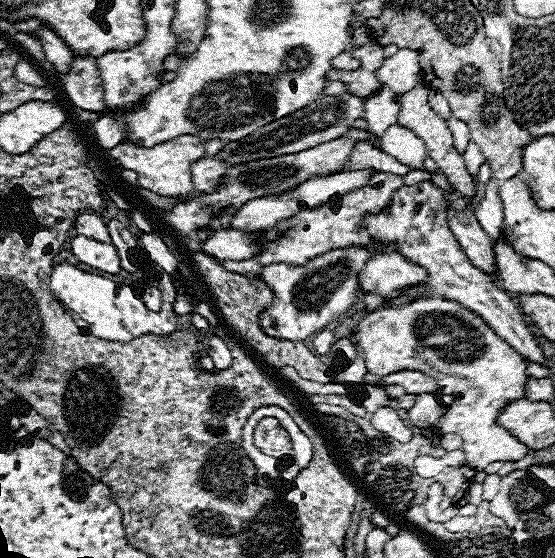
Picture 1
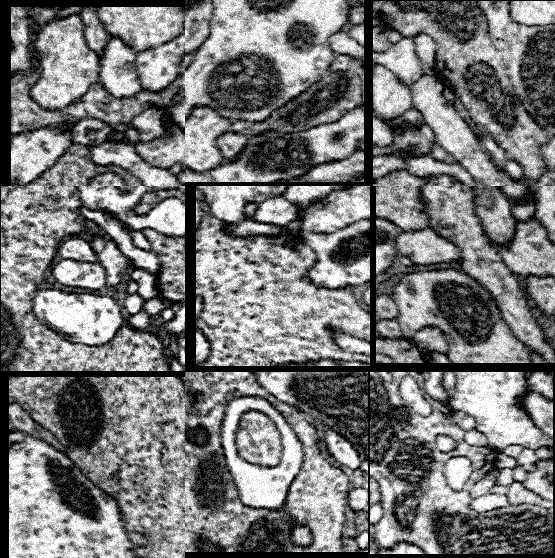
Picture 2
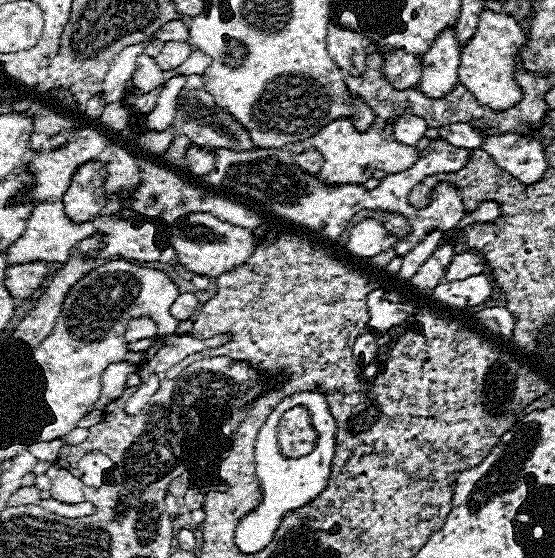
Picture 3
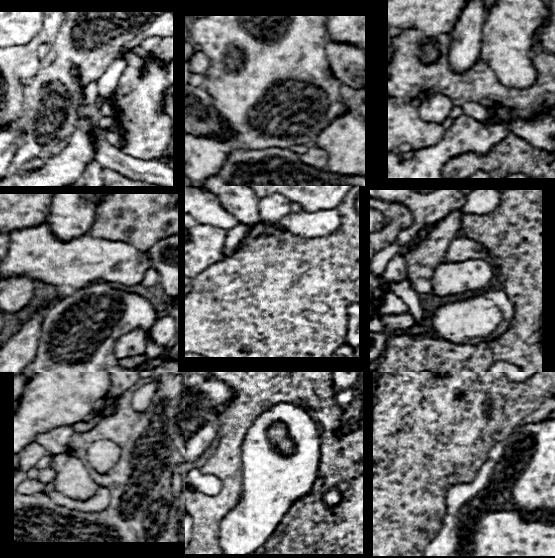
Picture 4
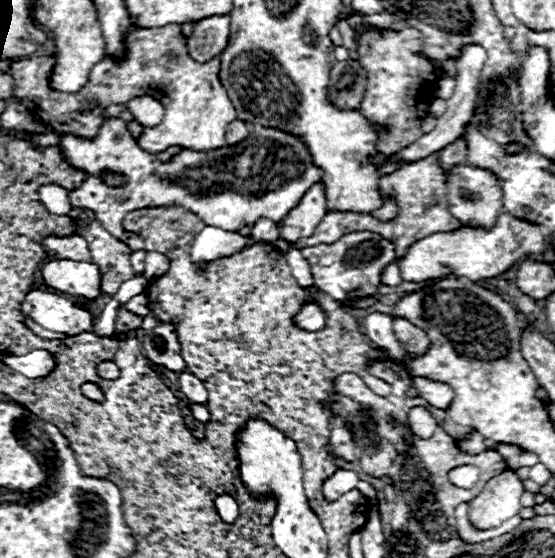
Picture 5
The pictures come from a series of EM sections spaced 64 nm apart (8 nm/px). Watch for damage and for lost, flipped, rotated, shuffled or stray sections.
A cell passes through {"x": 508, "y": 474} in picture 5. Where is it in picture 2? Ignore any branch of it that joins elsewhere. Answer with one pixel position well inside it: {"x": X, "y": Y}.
{"x": 481, "y": 488}

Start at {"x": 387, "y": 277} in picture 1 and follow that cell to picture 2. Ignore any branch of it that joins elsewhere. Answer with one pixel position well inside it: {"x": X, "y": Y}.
{"x": 425, "y": 248}

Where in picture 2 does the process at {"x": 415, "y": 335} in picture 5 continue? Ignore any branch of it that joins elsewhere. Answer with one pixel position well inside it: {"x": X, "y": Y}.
{"x": 432, "y": 338}

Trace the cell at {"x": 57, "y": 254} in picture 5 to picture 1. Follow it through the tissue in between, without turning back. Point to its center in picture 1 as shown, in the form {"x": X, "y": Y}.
{"x": 92, "y": 226}

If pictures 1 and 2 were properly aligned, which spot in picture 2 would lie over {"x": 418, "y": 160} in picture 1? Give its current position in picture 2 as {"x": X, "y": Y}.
{"x": 435, "y": 158}

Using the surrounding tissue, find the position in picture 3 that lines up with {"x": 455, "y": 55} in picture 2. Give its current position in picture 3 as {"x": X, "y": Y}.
{"x": 88, "y": 78}

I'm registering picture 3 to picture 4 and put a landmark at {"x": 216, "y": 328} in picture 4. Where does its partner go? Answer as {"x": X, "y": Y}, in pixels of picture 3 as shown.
{"x": 236, "y": 327}

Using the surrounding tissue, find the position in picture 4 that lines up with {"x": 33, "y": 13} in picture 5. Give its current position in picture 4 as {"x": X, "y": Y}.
{"x": 545, "y": 10}

